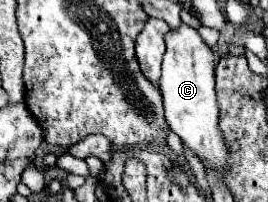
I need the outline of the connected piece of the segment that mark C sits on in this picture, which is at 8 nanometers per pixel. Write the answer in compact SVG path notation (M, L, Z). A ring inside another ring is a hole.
M181 23L177 29L169 29L165 35L167 51L161 67L161 95L165 105L165 119L169 127L181 137L181 141L197 153L201 161L215 169L223 181L223 169L227 169L229 149L219 131L219 107L215 99L215 57L203 43L197 29Z

